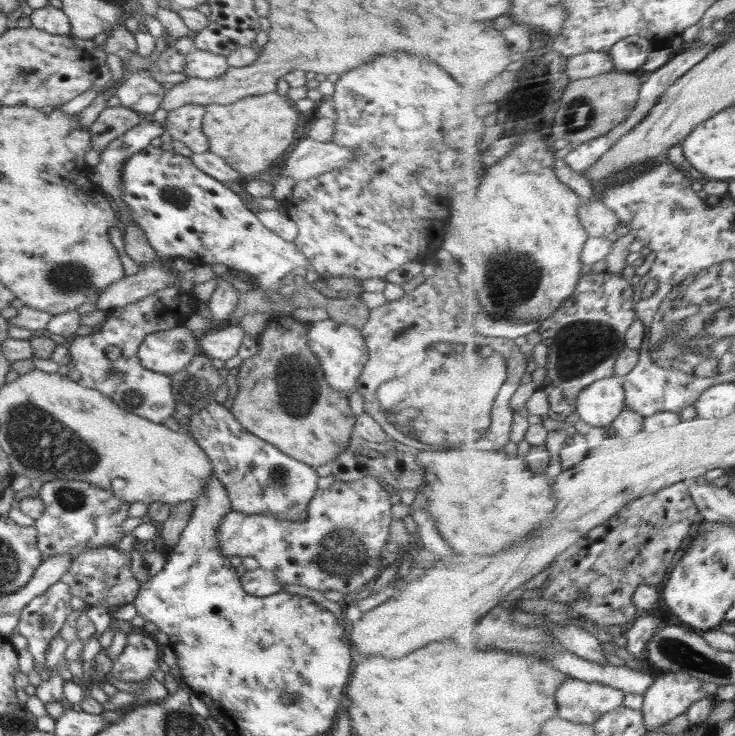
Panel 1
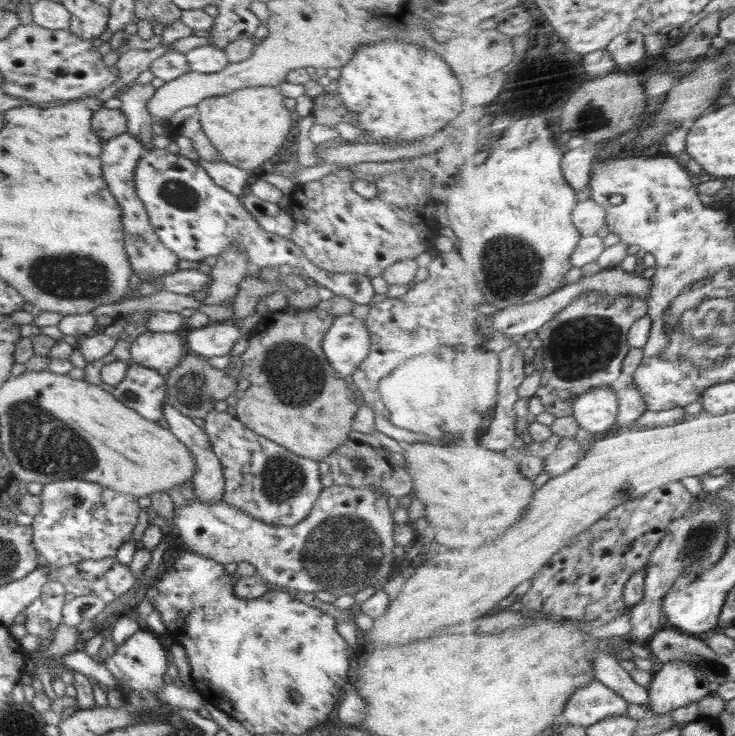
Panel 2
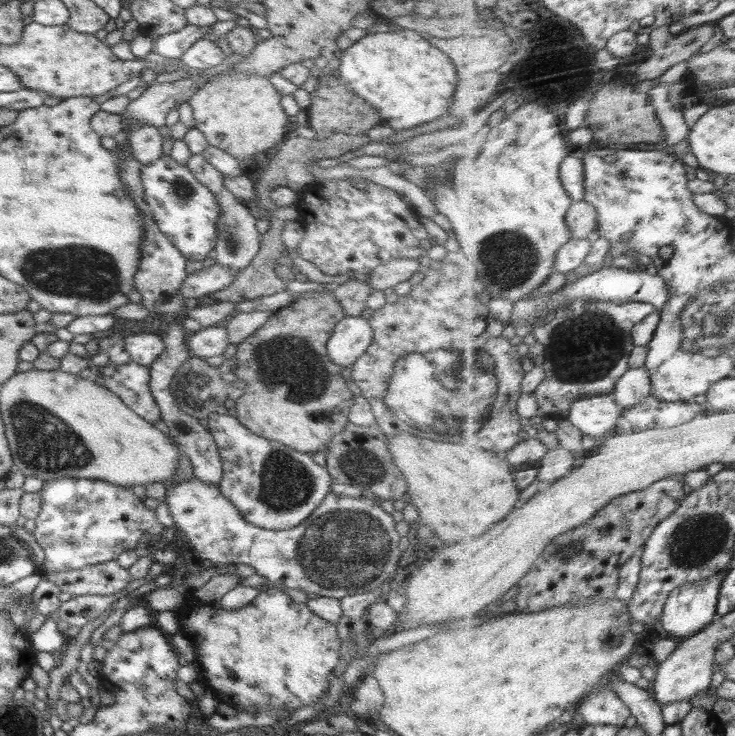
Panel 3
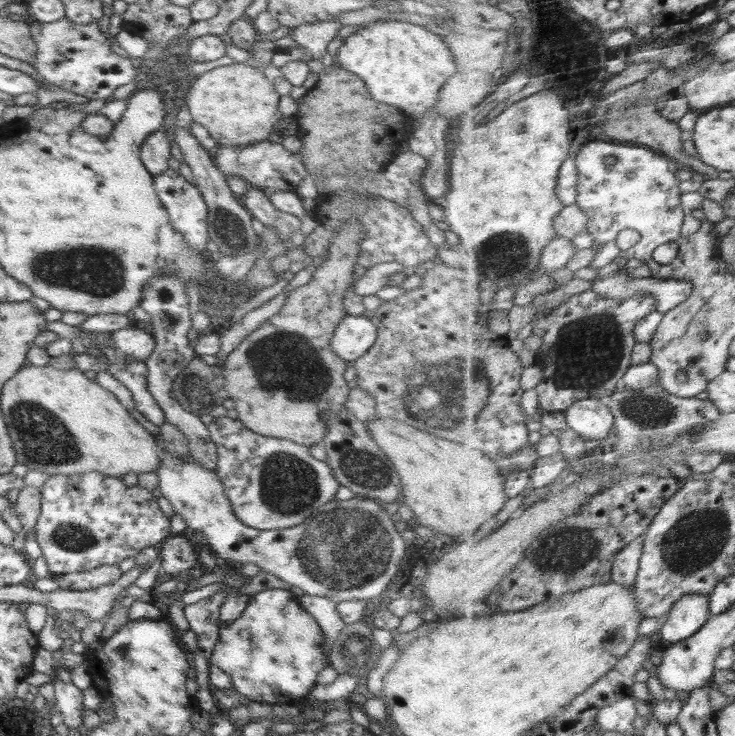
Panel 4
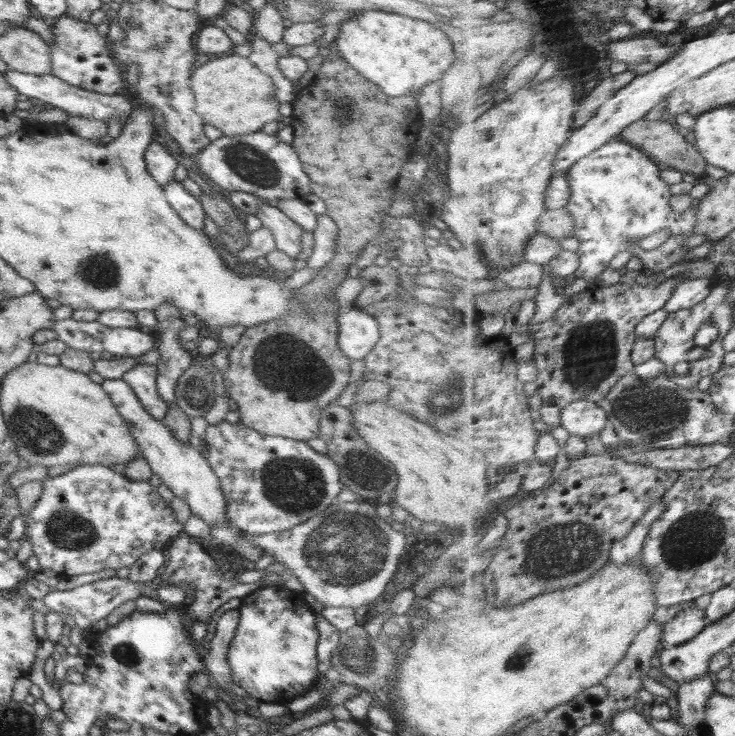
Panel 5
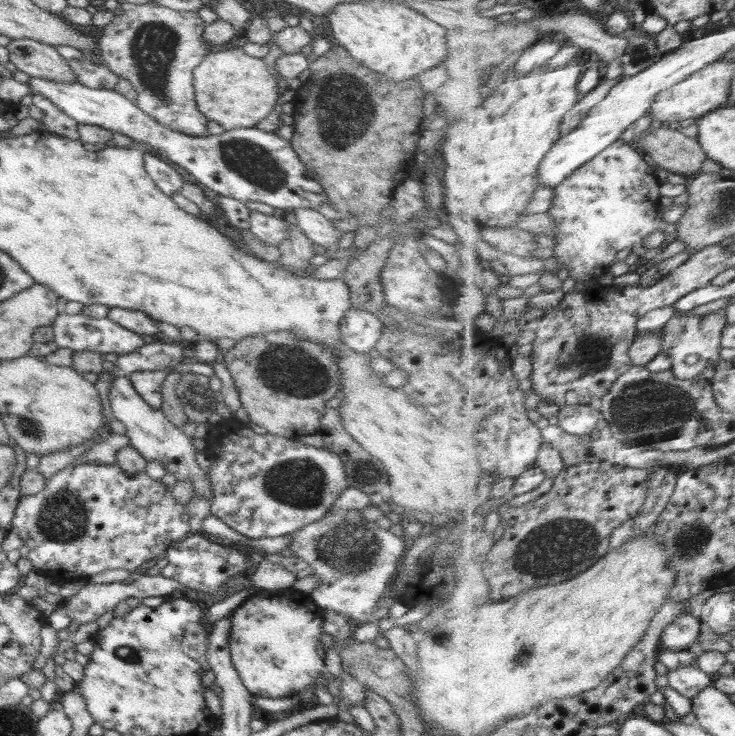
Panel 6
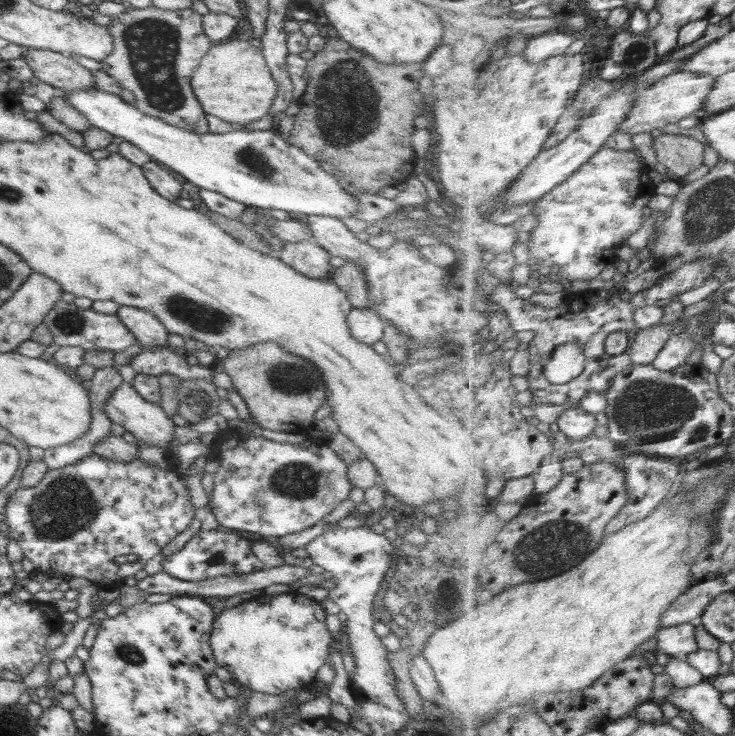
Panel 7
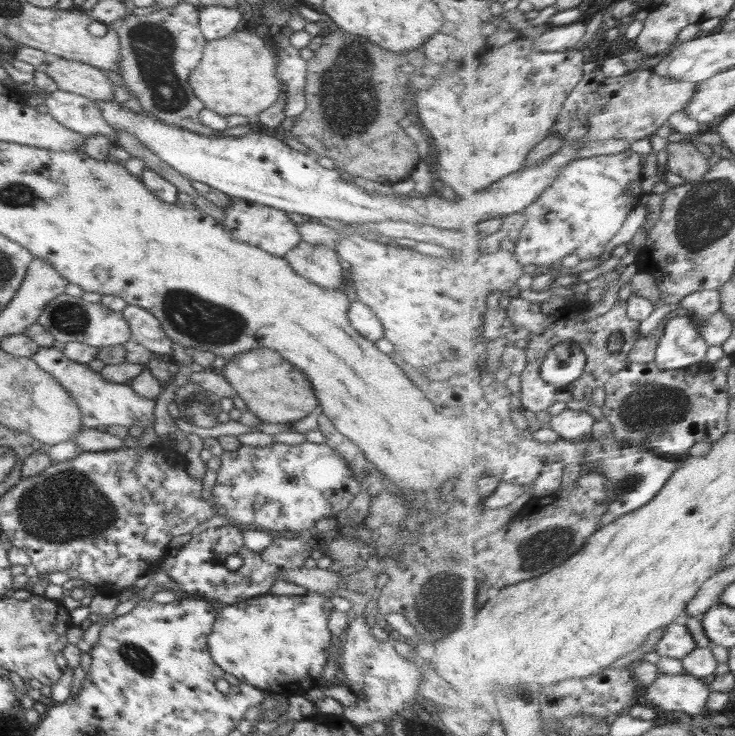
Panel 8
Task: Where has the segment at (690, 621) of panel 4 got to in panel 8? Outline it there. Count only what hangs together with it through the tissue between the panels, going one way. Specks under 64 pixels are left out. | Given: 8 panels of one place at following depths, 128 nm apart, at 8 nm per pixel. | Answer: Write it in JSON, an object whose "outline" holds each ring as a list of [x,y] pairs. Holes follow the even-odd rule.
{"outline":[[[684,621],[669,624],[663,638],[656,644],[655,650],[662,656],[684,659],[698,648],[694,634],[688,630]]]}

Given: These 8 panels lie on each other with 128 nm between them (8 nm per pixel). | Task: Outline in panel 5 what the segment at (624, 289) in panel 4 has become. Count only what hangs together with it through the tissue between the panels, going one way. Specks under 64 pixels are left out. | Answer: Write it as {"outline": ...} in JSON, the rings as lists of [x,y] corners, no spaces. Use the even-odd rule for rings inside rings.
{"outline":[[[712,278],[686,279],[686,281],[682,281],[682,285],[676,288],[676,292],[666,305],[666,310],[675,313],[704,302],[704,299],[708,298],[708,295],[714,289],[712,281]]]}

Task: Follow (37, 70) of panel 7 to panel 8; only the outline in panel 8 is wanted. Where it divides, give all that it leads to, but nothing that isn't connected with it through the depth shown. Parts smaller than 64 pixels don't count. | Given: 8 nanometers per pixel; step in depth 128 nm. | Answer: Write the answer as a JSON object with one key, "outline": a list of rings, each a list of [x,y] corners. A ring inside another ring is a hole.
{"outline":[[[51,56],[46,58],[44,72],[56,82],[59,89],[85,96],[90,100],[115,100],[113,83],[99,68],[74,60]]]}

